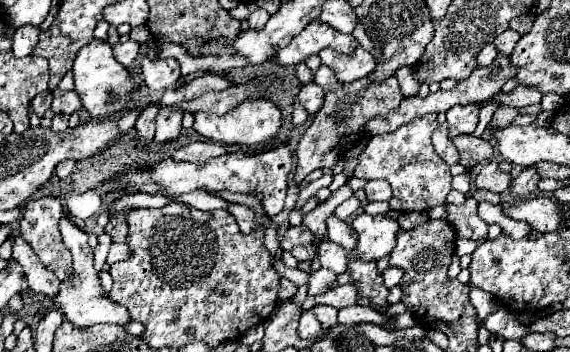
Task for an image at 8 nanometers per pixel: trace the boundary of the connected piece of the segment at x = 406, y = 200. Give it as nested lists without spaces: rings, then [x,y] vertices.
[[[425,115],[401,125],[391,133],[371,137],[359,155],[359,165],[353,175],[363,179],[385,179],[393,189],[393,197],[389,201],[393,211],[421,213],[433,209],[435,205],[443,205],[447,193],[451,191],[451,173],[449,167],[433,151],[431,135],[435,133],[437,125],[437,115]]]

